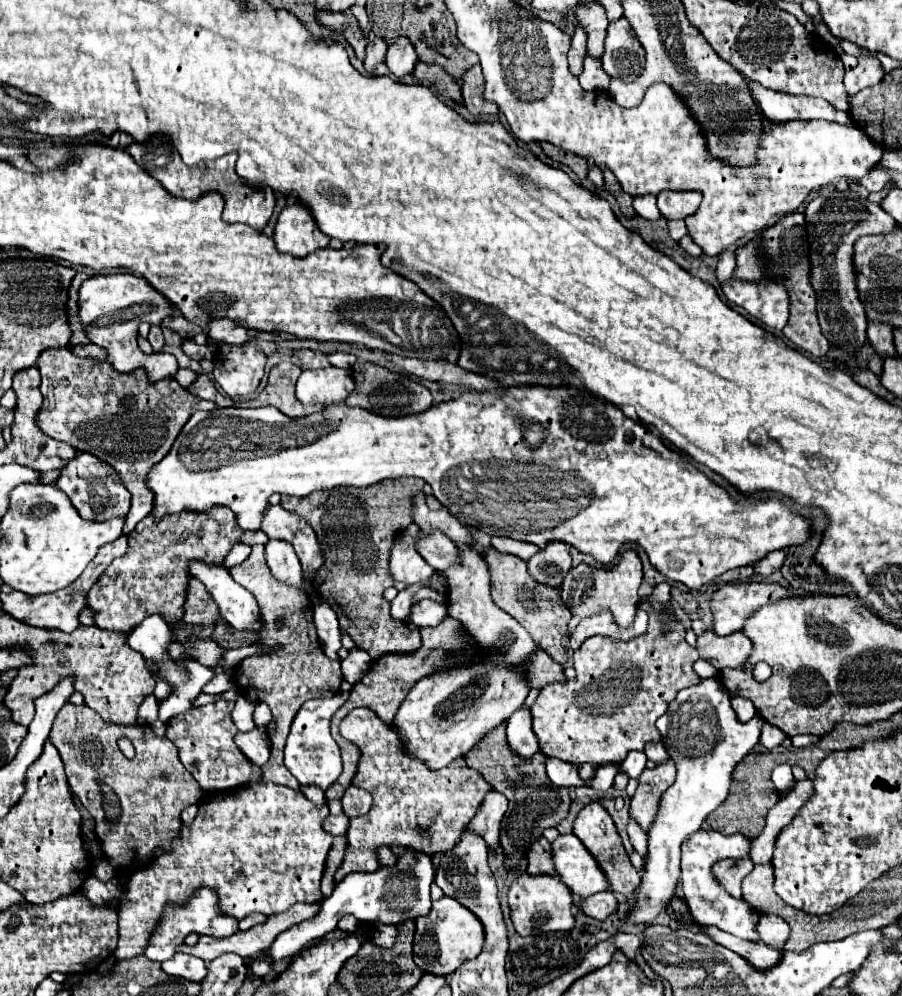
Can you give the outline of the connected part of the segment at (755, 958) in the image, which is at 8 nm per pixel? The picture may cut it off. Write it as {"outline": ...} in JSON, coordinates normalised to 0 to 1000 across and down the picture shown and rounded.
{"outline":[[[776,930],[776,934],[780,934],[780,938],[785,938],[794,948],[820,958],[825,964],[834,966],[834,970],[838,972],[851,972],[856,970],[856,966],[865,964],[865,954],[856,954],[854,950],[847,950],[845,946],[829,946],[823,942],[816,942],[807,936],[796,934],[794,930]]]}

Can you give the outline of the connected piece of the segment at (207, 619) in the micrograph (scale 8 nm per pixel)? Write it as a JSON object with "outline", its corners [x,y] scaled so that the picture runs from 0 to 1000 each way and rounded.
{"outline":[[[211,580],[202,622],[206,627],[237,627],[242,620],[244,616],[239,612],[239,606],[235,604],[235,600],[231,600],[226,586],[217,584],[217,580]]]}

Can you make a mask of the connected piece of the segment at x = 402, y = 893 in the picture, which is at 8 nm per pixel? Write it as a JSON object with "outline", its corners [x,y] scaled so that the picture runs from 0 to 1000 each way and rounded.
{"outline":[[[446,851],[441,859],[441,867],[437,869],[421,869],[417,876],[390,876],[381,880],[366,902],[357,906],[357,914],[344,922],[337,924],[319,934],[315,934],[304,948],[297,952],[304,966],[313,966],[315,962],[324,962],[333,956],[333,952],[366,934],[373,932],[379,920],[390,918],[399,926],[424,926],[424,928],[446,928],[450,924],[461,924],[463,920],[475,918],[477,914],[477,888],[481,886],[481,869],[479,859],[470,855],[461,855],[457,851]]]}

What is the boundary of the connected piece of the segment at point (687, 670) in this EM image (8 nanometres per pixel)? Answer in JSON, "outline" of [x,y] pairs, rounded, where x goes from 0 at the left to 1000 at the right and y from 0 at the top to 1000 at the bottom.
{"outline":[[[712,604],[712,610],[721,614],[718,637],[712,639],[714,645],[678,645],[670,639],[656,639],[634,659],[639,679],[627,687],[612,687],[599,693],[596,703],[590,709],[590,731],[603,759],[612,759],[636,769],[645,769],[647,765],[670,769],[676,765],[690,765],[698,753],[714,753],[718,745],[732,745],[725,725],[738,715],[741,707],[756,691],[776,683],[776,679],[767,673],[767,667],[776,659],[772,651],[758,643],[761,633],[754,624],[738,629],[725,620],[725,614],[716,604]]]}

